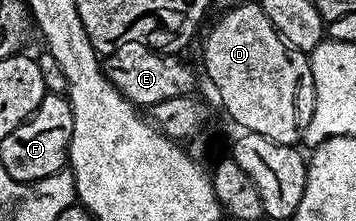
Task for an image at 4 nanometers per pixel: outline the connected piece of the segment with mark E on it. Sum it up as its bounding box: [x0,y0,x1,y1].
[103,42,197,106]

